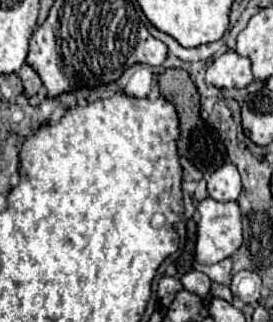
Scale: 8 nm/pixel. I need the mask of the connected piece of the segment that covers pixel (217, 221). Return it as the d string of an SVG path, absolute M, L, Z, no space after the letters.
M205 198L197 204L199 222L197 222L197 246L195 258L201 264L217 264L229 258L243 244L243 226L241 226L241 210L237 202L217 202L213 198Z

